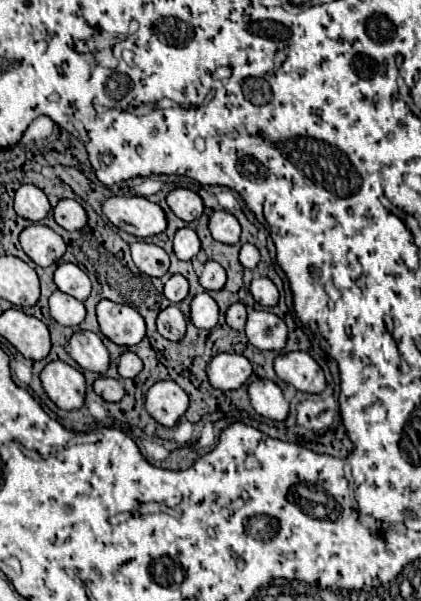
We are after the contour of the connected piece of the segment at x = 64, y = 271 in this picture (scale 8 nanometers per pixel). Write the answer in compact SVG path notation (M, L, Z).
M58 264L58 268L54 270L54 284L58 286L58 290L78 298L78 300L86 300L90 294L90 278L76 266L76 264Z

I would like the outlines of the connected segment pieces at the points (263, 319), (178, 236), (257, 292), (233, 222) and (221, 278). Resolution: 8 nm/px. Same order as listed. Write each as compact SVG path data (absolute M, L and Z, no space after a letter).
M248 310L244 332L248 342L258 350L282 350L288 338L284 320L268 310Z
M180 228L174 234L174 254L180 260L192 260L200 250L200 242L198 236L194 234L192 228Z
M264 276L254 278L250 282L250 294L258 304L262 304L266 308L276 306L276 302L278 302L278 290L276 290L274 282L270 278L264 278Z
M214 210L208 218L208 228L210 228L212 238L224 244L236 244L242 232L238 220L226 210Z
M208 260L204 264L204 270L198 276L198 280L204 290L220 290L226 284L226 272L222 270L222 266L218 262Z

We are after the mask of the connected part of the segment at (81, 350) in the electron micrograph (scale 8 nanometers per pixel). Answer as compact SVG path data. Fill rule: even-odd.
M76 330L70 336L70 356L84 368L104 374L110 364L110 356L102 340L90 330Z

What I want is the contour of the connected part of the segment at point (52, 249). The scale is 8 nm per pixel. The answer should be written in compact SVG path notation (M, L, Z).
M30 224L18 236L22 250L34 260L38 266L52 266L64 252L66 244L62 236L58 236L52 228L44 224Z

